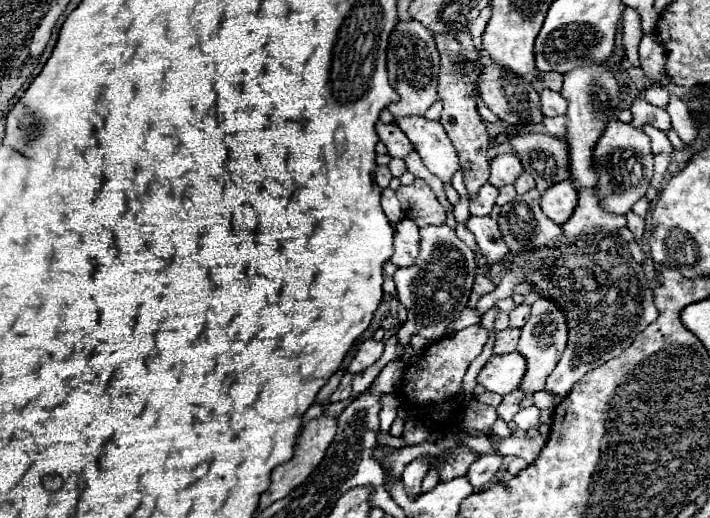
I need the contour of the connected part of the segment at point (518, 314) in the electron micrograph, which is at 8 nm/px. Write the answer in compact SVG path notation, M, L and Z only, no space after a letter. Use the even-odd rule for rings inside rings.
M522 303L518 305L516 309L510 311L510 327L524 327L524 323L528 321L528 315L530 315L530 305Z

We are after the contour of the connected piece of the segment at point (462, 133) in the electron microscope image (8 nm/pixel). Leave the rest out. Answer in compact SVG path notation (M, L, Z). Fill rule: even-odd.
M434 35L436 47L440 51L440 77L438 77L438 97L444 103L440 123L444 131L448 133L452 145L456 147L456 153L460 157L460 165L464 169L466 187L470 191L470 197L476 197L478 189L488 181L490 175L490 163L488 163L488 131L478 115L476 109L476 79L480 75L482 63L480 57L474 53L470 35Z

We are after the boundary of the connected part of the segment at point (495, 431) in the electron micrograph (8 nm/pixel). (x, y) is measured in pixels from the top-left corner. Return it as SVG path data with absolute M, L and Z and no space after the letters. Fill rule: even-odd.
M496 419L496 423L492 425L492 429L490 429L490 433L488 433L490 439L506 439L506 437L510 437L510 435L512 435L512 431L508 429L508 425L506 425L502 419Z

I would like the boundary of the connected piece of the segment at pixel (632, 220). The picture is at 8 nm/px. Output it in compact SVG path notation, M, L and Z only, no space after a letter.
M628 211L626 217L628 217L628 229L634 233L636 239L640 239L644 233L644 219L638 217L634 211Z

